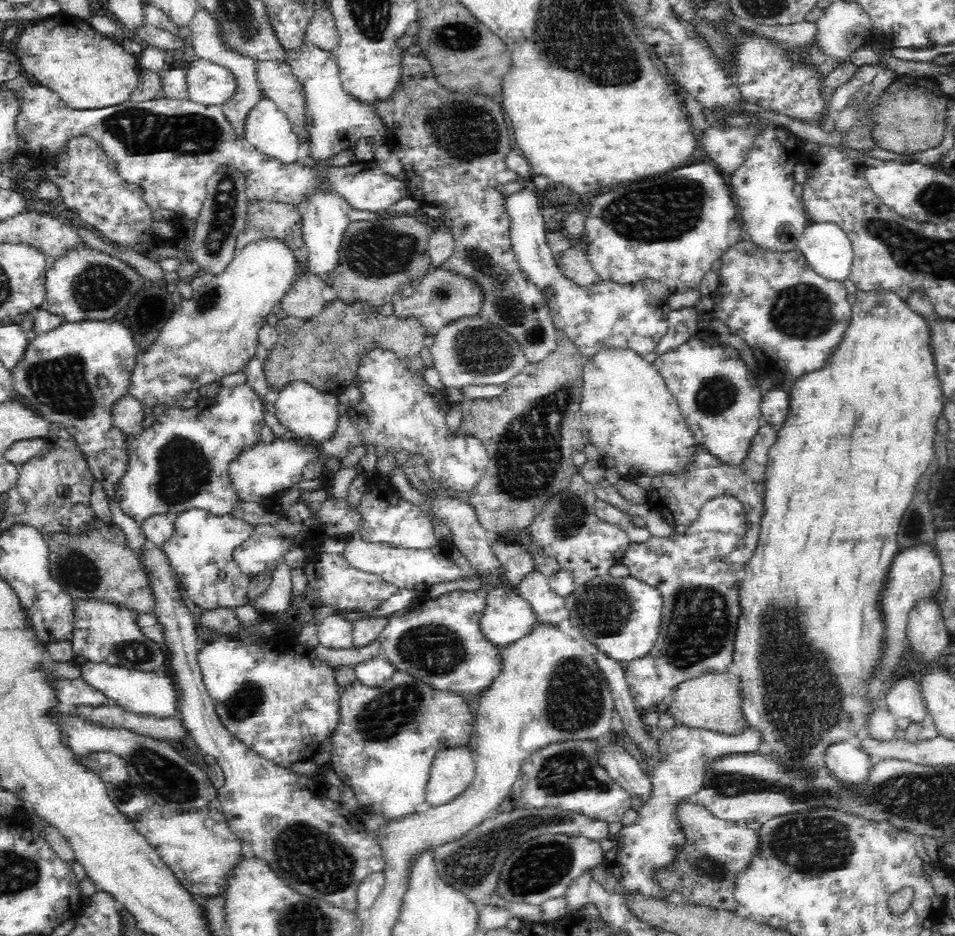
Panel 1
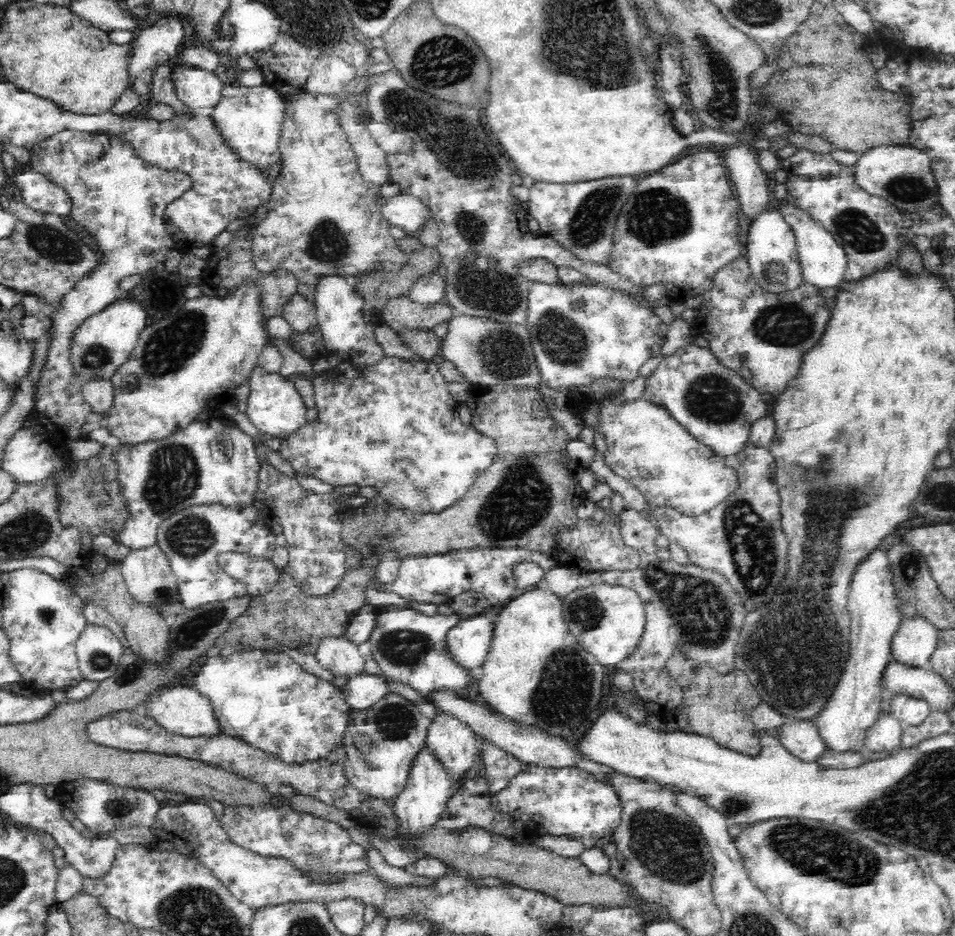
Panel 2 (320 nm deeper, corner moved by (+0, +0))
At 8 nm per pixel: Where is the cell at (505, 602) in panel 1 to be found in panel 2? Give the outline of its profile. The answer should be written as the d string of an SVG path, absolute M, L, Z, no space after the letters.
M485 611L472 616L463 616L448 633L449 652L467 670L482 667L486 660L494 634L494 618Z

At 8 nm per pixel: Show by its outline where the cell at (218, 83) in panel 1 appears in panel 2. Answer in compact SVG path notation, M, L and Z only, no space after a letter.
M178 66L173 69L176 95L190 110L215 107L222 98L222 89L226 85L216 71L202 70L195 66Z

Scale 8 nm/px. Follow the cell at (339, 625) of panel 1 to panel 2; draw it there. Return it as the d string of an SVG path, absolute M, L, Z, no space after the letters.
M326 635L318 643L314 655L334 676L350 676L365 672L365 661L358 650L358 645L345 636Z

